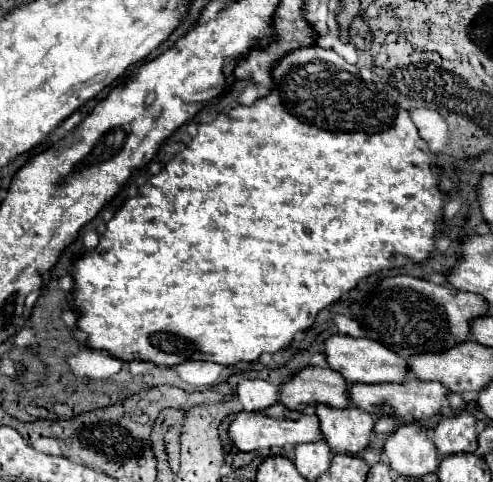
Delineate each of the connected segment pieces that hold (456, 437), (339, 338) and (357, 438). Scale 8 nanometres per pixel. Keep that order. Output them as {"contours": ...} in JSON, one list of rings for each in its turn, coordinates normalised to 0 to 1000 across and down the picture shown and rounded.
{"contours":[[[[951,857],[919,869],[895,869],[878,894],[878,915],[899,948],[959,940],[968,932],[968,878]]],[[[675,695],[659,707],[659,741],[671,766],[688,770],[712,799],[720,795],[817,795],[826,782],[826,745],[801,737],[781,716],[753,703],[716,703],[704,695]]],[[[643,840],[651,894],[659,915],[680,940],[724,944],[753,919],[761,865],[728,844],[680,849],[667,840]]]]}

